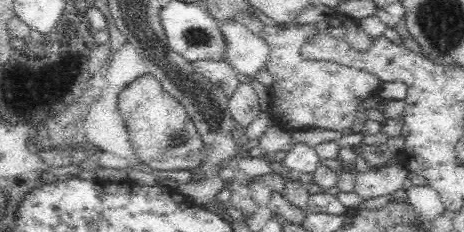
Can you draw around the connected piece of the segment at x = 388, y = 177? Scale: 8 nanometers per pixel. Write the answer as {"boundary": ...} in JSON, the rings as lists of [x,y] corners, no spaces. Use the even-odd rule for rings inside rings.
{"boundary":[[[402,163],[382,168],[379,171],[368,171],[356,175],[355,193],[361,200],[369,200],[393,194],[402,187],[407,178],[408,167]]]}

